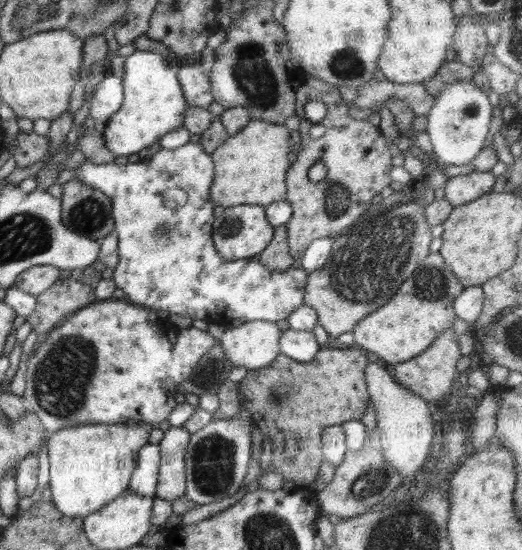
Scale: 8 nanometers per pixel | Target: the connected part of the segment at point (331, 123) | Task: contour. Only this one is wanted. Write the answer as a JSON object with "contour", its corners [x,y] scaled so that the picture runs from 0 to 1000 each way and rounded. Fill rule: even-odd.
{"contour":[[[603,140],[588,145],[569,162],[565,209],[573,213],[573,247],[577,256],[569,287],[548,313],[548,353],[542,364],[554,367],[559,395],[544,407],[552,418],[550,442],[563,471],[580,467],[592,444],[607,433],[638,431],[688,400],[716,356],[749,335],[745,311],[753,304],[753,280],[738,251],[726,242],[724,229],[703,216],[682,218],[669,209],[669,191],[653,178],[646,158]],[[588,185],[621,185],[626,207],[603,229],[619,229],[619,247],[596,253],[602,224],[584,215],[580,196]],[[605,295],[619,295],[626,320],[611,331],[596,331],[588,322],[592,305]]]}

